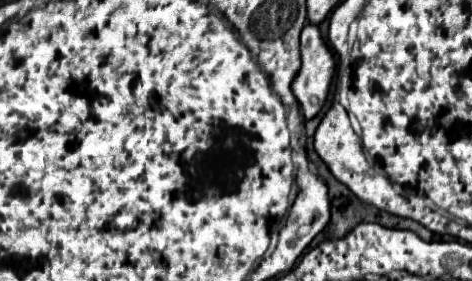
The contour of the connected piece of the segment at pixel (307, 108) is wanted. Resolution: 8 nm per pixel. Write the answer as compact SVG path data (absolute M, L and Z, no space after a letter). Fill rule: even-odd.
M307 24L301 32L301 60L303 66L291 88L301 104L303 116L311 120L325 106L335 74L335 58L315 24Z

